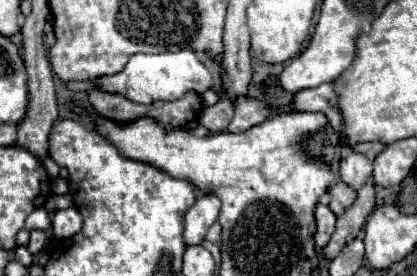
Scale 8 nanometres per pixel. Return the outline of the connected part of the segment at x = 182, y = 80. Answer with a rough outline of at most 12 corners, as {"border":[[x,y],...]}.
{"border":[[193,50],[133,54],[97,88],[139,104],[203,94],[211,74]]}

